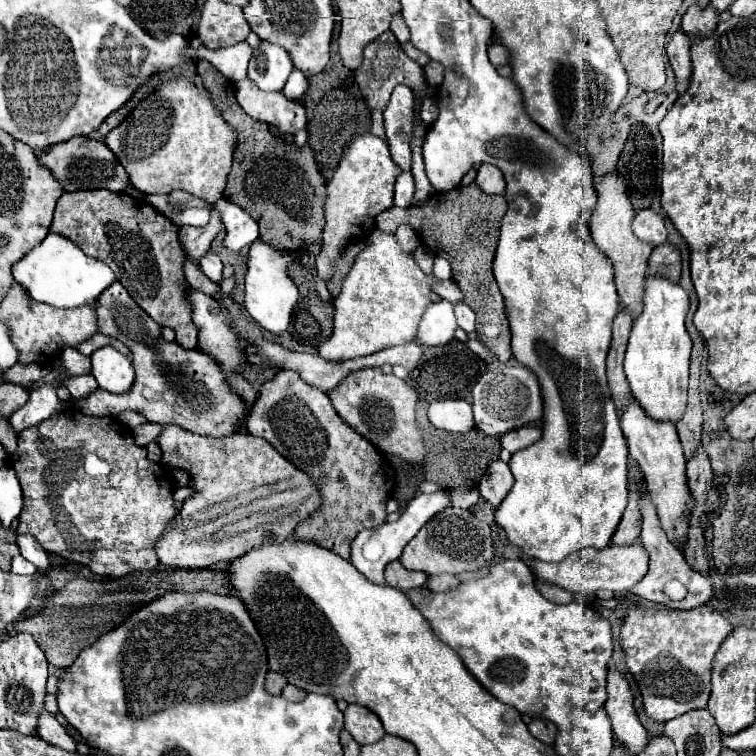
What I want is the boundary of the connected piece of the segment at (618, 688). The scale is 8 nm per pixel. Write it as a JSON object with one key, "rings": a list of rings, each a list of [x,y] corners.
{"rings":[[[613,667],[609,669],[609,677],[607,677],[607,695],[609,697],[605,709],[613,723],[615,741],[621,743],[631,755],[637,755],[647,745],[649,735],[635,715],[633,693],[629,689],[627,679]]]}

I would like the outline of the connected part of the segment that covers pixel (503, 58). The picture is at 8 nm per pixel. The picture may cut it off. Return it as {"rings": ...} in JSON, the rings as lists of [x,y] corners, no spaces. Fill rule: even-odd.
{"rings":[[[491,43],[491,45],[489,45],[489,61],[491,61],[495,67],[505,65],[505,63],[507,63],[507,57],[509,57],[509,53],[507,53],[507,49],[505,49],[503,45],[499,45],[499,43]]]}

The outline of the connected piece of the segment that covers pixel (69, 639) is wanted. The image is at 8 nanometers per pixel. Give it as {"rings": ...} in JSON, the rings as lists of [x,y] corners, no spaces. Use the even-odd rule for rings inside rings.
{"rings":[[[153,569],[131,571],[123,577],[105,581],[73,579],[61,591],[55,591],[51,597],[47,597],[39,613],[15,623],[15,631],[33,635],[35,643],[41,647],[53,667],[69,667],[77,659],[79,651],[93,645],[101,635],[119,627],[129,617],[129,613],[163,597],[169,591],[209,591],[217,595],[235,595],[229,573],[225,569]]]}

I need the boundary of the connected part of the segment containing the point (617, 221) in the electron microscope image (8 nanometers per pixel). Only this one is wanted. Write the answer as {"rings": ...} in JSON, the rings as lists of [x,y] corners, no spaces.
{"rings":[[[609,173],[597,185],[597,197],[599,197],[599,201],[593,211],[593,219],[591,219],[593,241],[613,263],[619,299],[621,299],[623,307],[627,307],[627,311],[631,311],[631,319],[635,319],[635,315],[639,315],[639,311],[643,311],[643,281],[647,277],[647,259],[649,259],[653,247],[649,247],[641,239],[635,239],[635,233],[631,231],[631,221],[635,217],[635,211],[631,207],[631,199],[627,195],[623,177],[619,177],[617,173]]]}

